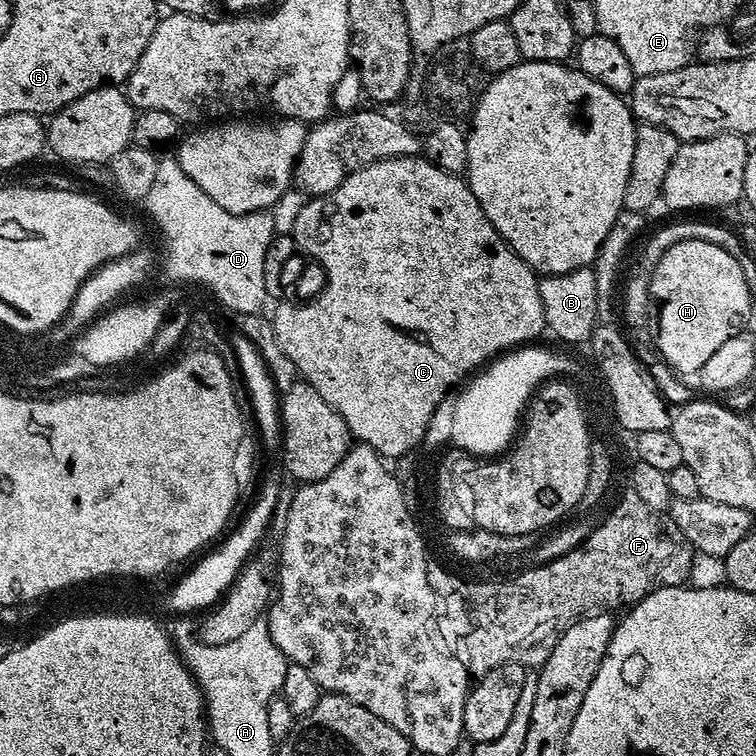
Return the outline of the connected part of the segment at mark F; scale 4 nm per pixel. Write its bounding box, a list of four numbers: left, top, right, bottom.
[430,498,694,678]

